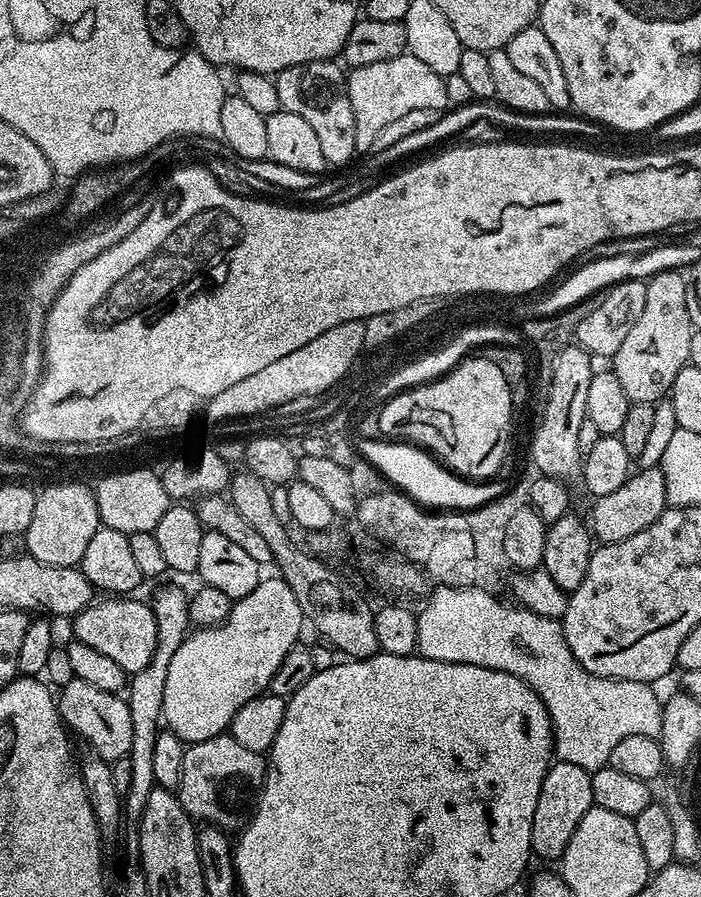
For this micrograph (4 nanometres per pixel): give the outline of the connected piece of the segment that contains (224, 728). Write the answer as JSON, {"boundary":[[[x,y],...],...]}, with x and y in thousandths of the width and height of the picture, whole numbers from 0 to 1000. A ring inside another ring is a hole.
{"boundary":[[[398,641],[372,645],[357,662],[335,670],[318,695],[302,699],[281,699],[254,720],[254,729],[243,734],[243,748],[237,751],[237,778],[234,779],[233,806],[238,815],[261,825],[264,831],[281,829],[294,823],[321,819],[327,815],[334,796],[351,783],[372,775],[387,764],[391,747],[397,747],[402,734],[415,722],[424,721],[428,703],[437,700],[434,681],[425,676],[425,667]]]}

